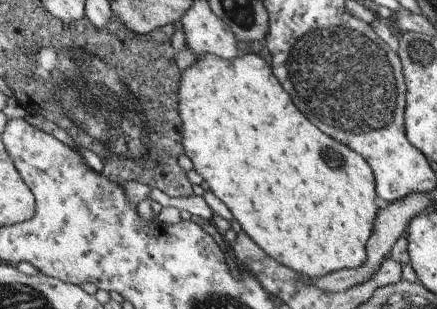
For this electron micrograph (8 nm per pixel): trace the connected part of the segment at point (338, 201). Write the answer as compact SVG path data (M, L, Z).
M253 52L240 53L233 61L225 61L216 54L207 53L197 58L196 63L183 71L177 96L179 96L177 112L181 116L181 134L183 134L181 144L183 144L184 154L191 159L197 174L201 174L201 178L207 182L213 194L229 208L233 218L239 222L242 230L257 243L257 246L263 248L279 264L288 266L307 278L324 277L341 269L355 269L365 262L366 244L371 236L378 211L377 204L375 204L376 180L372 168L359 153L321 132L317 126L307 120L307 117L293 104L279 79L273 74L272 65Z

